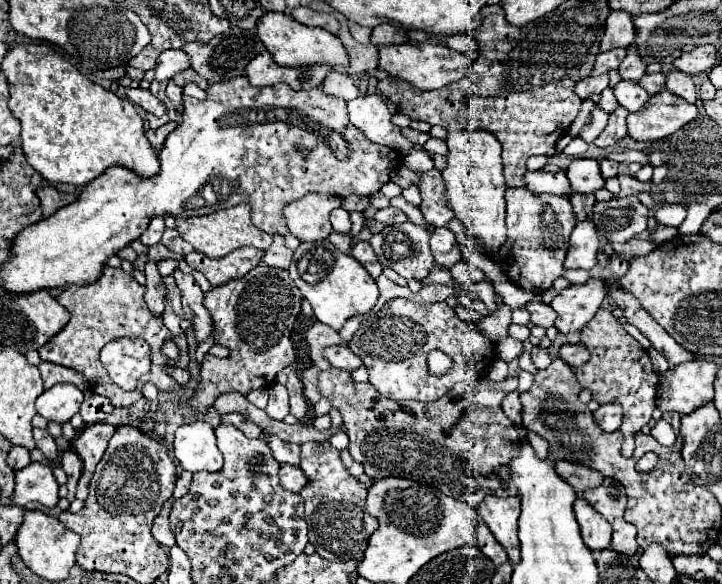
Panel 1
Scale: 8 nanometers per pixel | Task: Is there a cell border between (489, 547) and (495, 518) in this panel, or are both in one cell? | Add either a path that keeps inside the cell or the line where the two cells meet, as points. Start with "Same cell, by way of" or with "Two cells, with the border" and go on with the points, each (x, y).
Two cells, with the border (477, 517), (482, 518), (487, 524), (495, 539), (505, 549), (509, 561)

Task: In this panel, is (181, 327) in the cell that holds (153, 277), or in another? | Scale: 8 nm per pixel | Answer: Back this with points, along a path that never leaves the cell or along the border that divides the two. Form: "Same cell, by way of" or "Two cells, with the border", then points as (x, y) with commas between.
Two cells, with the border (162, 316), (164, 313), (165, 295), (167, 294), (165, 284), (163, 283), (163, 278)

